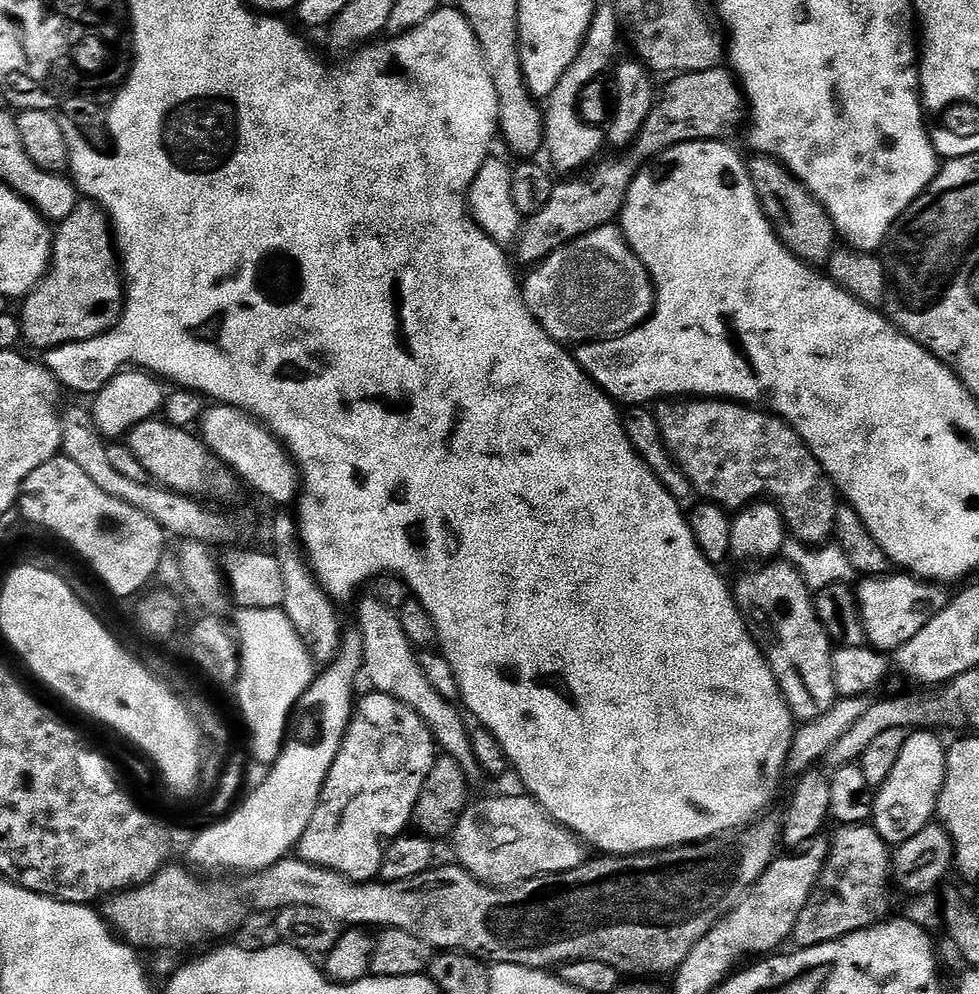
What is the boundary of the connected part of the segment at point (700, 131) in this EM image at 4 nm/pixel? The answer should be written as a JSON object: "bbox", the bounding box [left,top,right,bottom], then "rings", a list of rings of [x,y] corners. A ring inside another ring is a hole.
{"bbox":[514,66,746,266],"rings":[[[721,66],[718,68],[711,68],[710,70],[702,70],[701,72],[681,72],[679,74],[673,75],[671,77],[672,80],[668,85],[665,86],[664,89],[659,89],[658,95],[655,97],[652,112],[649,113],[646,118],[644,125],[640,127],[640,131],[636,133],[634,139],[627,145],[626,151],[628,153],[625,154],[621,160],[608,160],[605,164],[597,163],[595,166],[589,167],[587,169],[586,175],[588,175],[588,180],[576,180],[580,178],[564,178],[561,182],[553,183],[552,193],[550,194],[550,198],[546,202],[546,206],[542,206],[542,210],[538,210],[538,214],[534,214],[533,216],[527,217],[523,221],[520,235],[518,239],[515,241],[514,249],[516,248],[516,252],[520,255],[520,260],[524,264],[528,264],[527,266],[539,266],[543,260],[547,258],[550,254],[554,254],[558,249],[563,246],[563,244],[569,244],[570,242],[574,242],[578,238],[582,238],[586,234],[590,234],[594,230],[598,230],[602,226],[606,226],[607,224],[613,223],[619,217],[620,211],[624,208],[624,199],[628,197],[628,187],[632,184],[632,179],[640,172],[641,168],[652,163],[653,160],[656,159],[657,156],[662,155],[663,152],[668,152],[674,146],[678,146],[679,144],[685,144],[686,142],[694,142],[695,140],[723,140],[727,141],[728,136],[732,136],[736,131],[739,130],[740,127],[743,129],[746,124],[746,101],[744,99],[744,93],[733,73],[729,71],[727,67]]]}

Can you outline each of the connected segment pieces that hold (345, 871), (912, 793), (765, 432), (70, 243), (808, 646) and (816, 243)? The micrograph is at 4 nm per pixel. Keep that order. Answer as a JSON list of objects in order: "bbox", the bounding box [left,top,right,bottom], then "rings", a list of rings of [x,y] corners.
[{"bbox":[298,690,438,882],"rings":[[[372,690],[369,693],[369,696],[362,697],[363,695],[361,695],[358,703],[355,705],[352,724],[348,728],[344,745],[340,748],[340,753],[334,762],[334,766],[330,766],[330,774],[326,778],[324,789],[320,795],[320,801],[314,810],[314,818],[310,818],[310,826],[306,826],[306,830],[302,834],[298,845],[299,859],[310,862],[314,866],[328,868],[331,872],[336,872],[348,880],[355,880],[357,882],[372,882],[379,877],[380,867],[383,864],[384,849],[389,842],[395,840],[396,837],[399,837],[407,829],[404,828],[407,824],[409,827],[413,823],[412,812],[416,809],[418,794],[422,794],[422,782],[426,782],[426,774],[430,774],[430,770],[434,766],[438,755],[438,745],[432,737],[431,730],[428,729],[427,722],[414,709],[406,706],[398,698],[387,696],[384,692]]]},{"bbox":[870,730,948,846],"rings":[[[916,730],[909,734],[902,746],[902,752],[898,754],[898,762],[894,762],[894,770],[890,770],[890,778],[886,778],[886,782],[875,793],[870,823],[876,829],[876,833],[890,846],[897,846],[906,842],[907,839],[914,838],[918,830],[933,823],[936,816],[936,807],[946,778],[946,762],[948,761],[946,744],[943,744],[936,736],[939,735],[932,730]]]},{"bbox":[654,398,838,546],"rings":[[[668,398],[657,403],[654,411],[664,445],[692,483],[697,497],[725,510],[739,510],[763,498],[779,508],[785,529],[791,535],[793,532],[805,546],[827,545],[831,536],[833,539],[838,524],[838,493],[832,481],[812,457],[800,436],[779,416],[744,407],[748,406],[715,398]]]},{"bbox":[18,199,126,350],"rings":[[[81,199],[70,218],[55,225],[48,270],[23,297],[24,309],[18,312],[20,335],[36,348],[48,348],[44,350],[92,340],[119,322],[125,299],[126,285],[108,213],[91,200]]]},{"bbox":[734,558,838,720],"rings":[[[784,558],[753,568],[756,568],[753,572],[738,577],[736,584],[734,580],[736,608],[768,659],[795,719],[817,720],[834,707],[838,693],[832,677],[834,642],[818,618],[814,592],[804,581],[799,567],[795,563],[787,564]]]},{"bbox":[747,155,838,266],"rings":[[[753,155],[747,161],[748,177],[764,217],[771,222],[781,244],[793,252],[798,259],[813,266],[820,266],[827,261],[837,247],[838,233],[824,209],[812,191],[792,173],[786,165],[774,159],[773,156]]]}]

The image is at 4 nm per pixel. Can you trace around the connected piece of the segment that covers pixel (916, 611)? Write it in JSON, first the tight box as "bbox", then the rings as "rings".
{"bbox":[855,574,950,653],"rings":[[[889,574],[873,576],[859,581],[860,588],[855,589],[856,601],[860,604],[860,617],[864,623],[864,634],[871,647],[885,653],[895,653],[901,648],[930,618],[934,618],[948,604],[950,592],[947,587],[936,582],[919,579],[911,574]]]}

